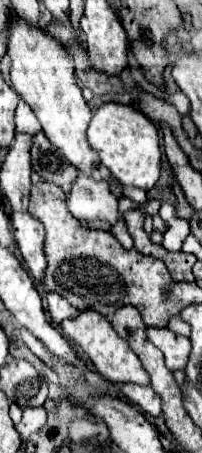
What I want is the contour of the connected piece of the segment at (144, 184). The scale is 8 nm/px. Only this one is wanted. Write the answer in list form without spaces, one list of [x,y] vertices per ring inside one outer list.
[[[117,102],[103,104],[95,110],[95,116],[87,130],[91,146],[97,150],[103,166],[109,168],[111,174],[125,186],[137,186],[143,190],[151,190],[161,174],[161,146],[159,146],[159,130],[157,126],[137,108],[123,106]]]

